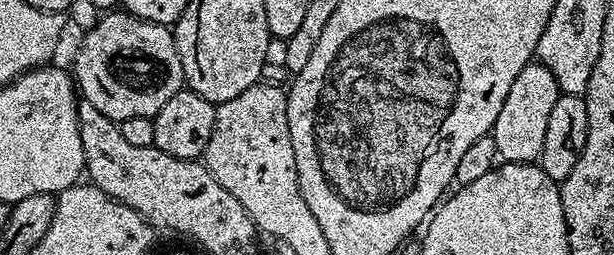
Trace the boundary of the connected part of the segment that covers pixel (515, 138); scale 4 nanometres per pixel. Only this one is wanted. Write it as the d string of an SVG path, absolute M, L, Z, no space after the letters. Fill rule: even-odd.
M532 61L512 81L504 105L500 105L500 117L496 117L492 132L496 141L499 160L508 163L534 163L541 160L544 149L544 132L548 130L548 116L559 97L556 77L546 66Z

